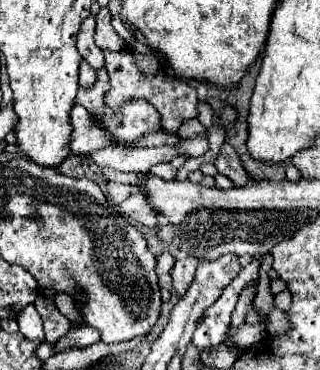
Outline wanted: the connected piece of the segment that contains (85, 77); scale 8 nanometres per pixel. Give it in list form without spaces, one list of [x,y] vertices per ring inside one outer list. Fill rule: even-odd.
[[[83,60],[79,69],[79,85],[81,87],[92,87],[96,81],[96,72],[94,69]]]

